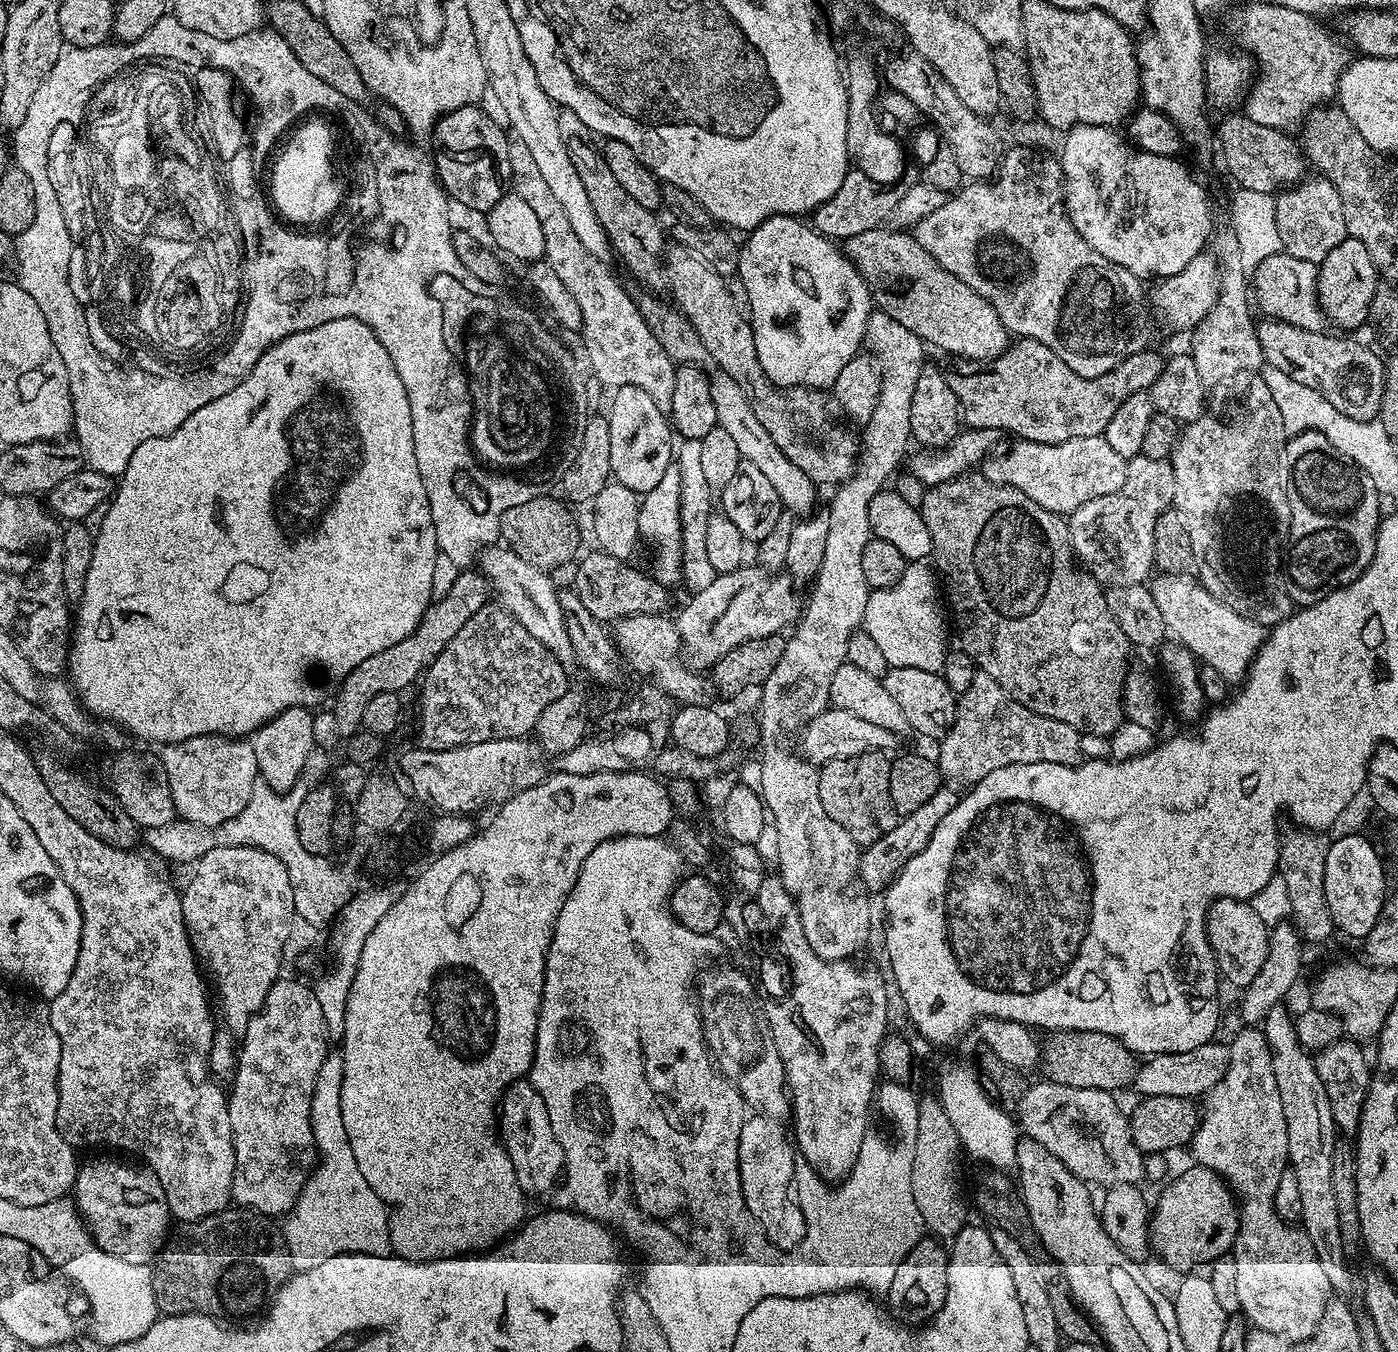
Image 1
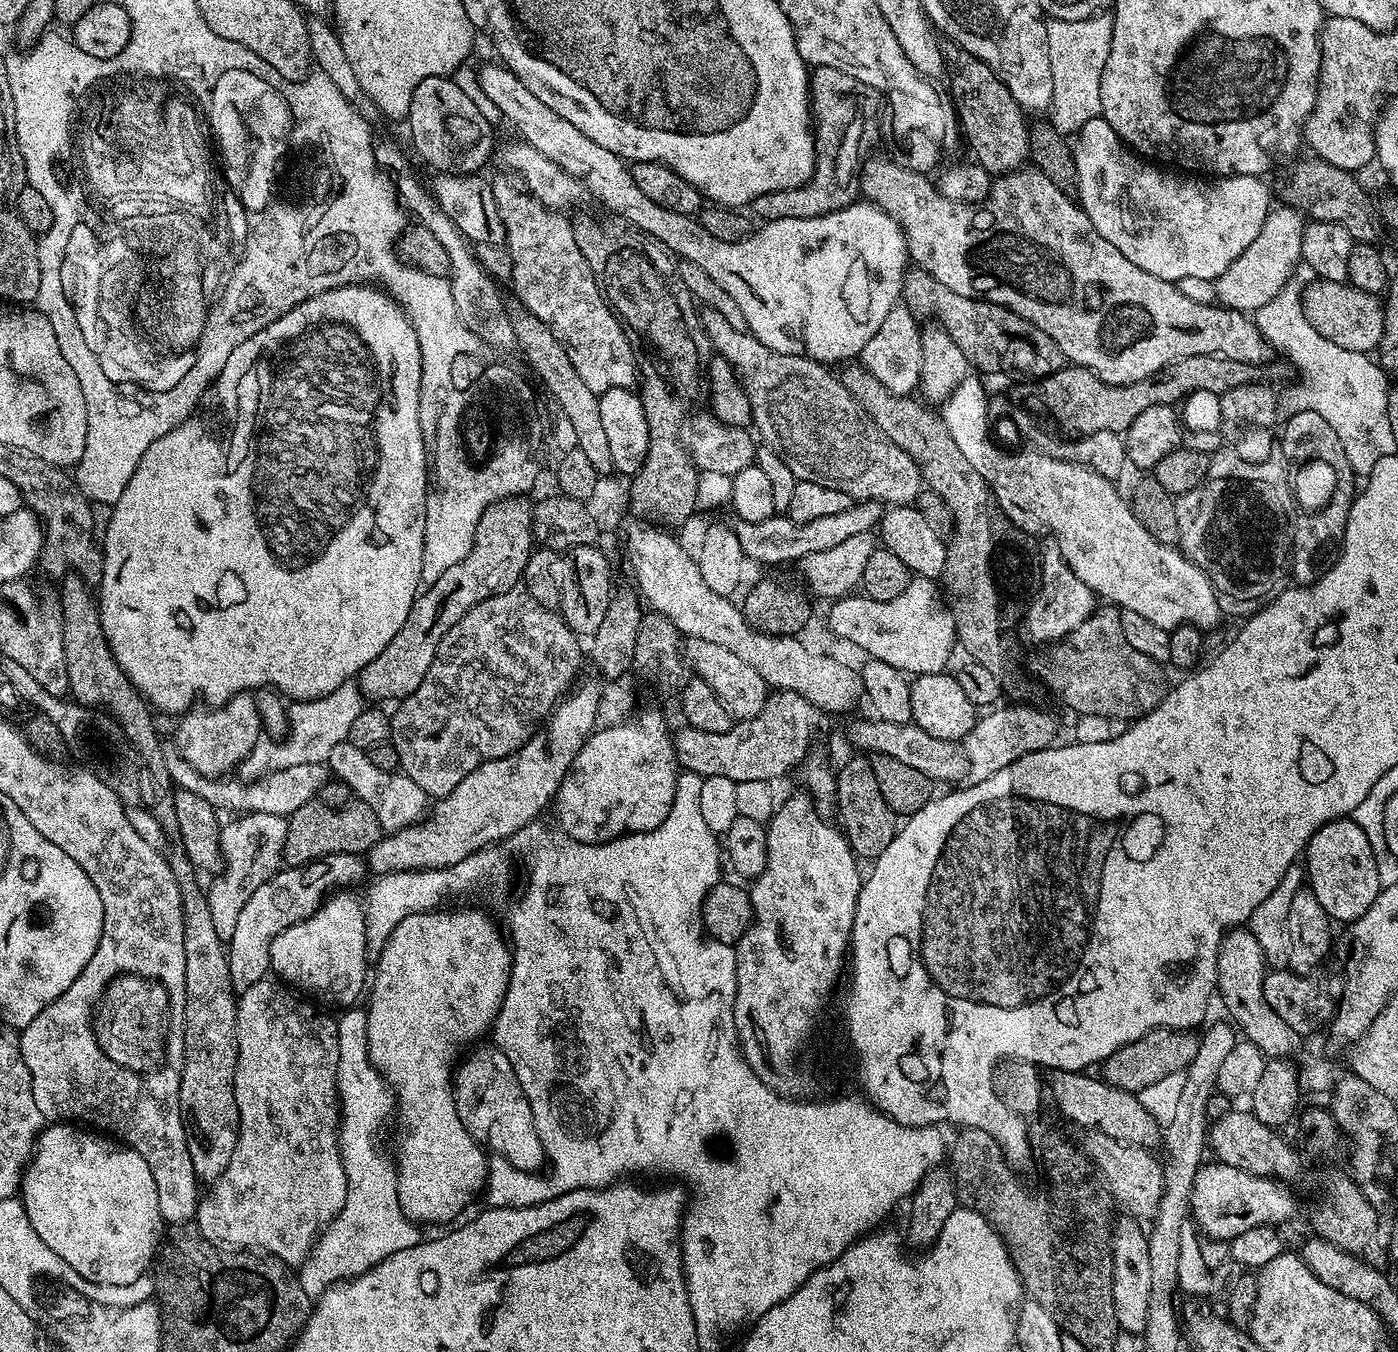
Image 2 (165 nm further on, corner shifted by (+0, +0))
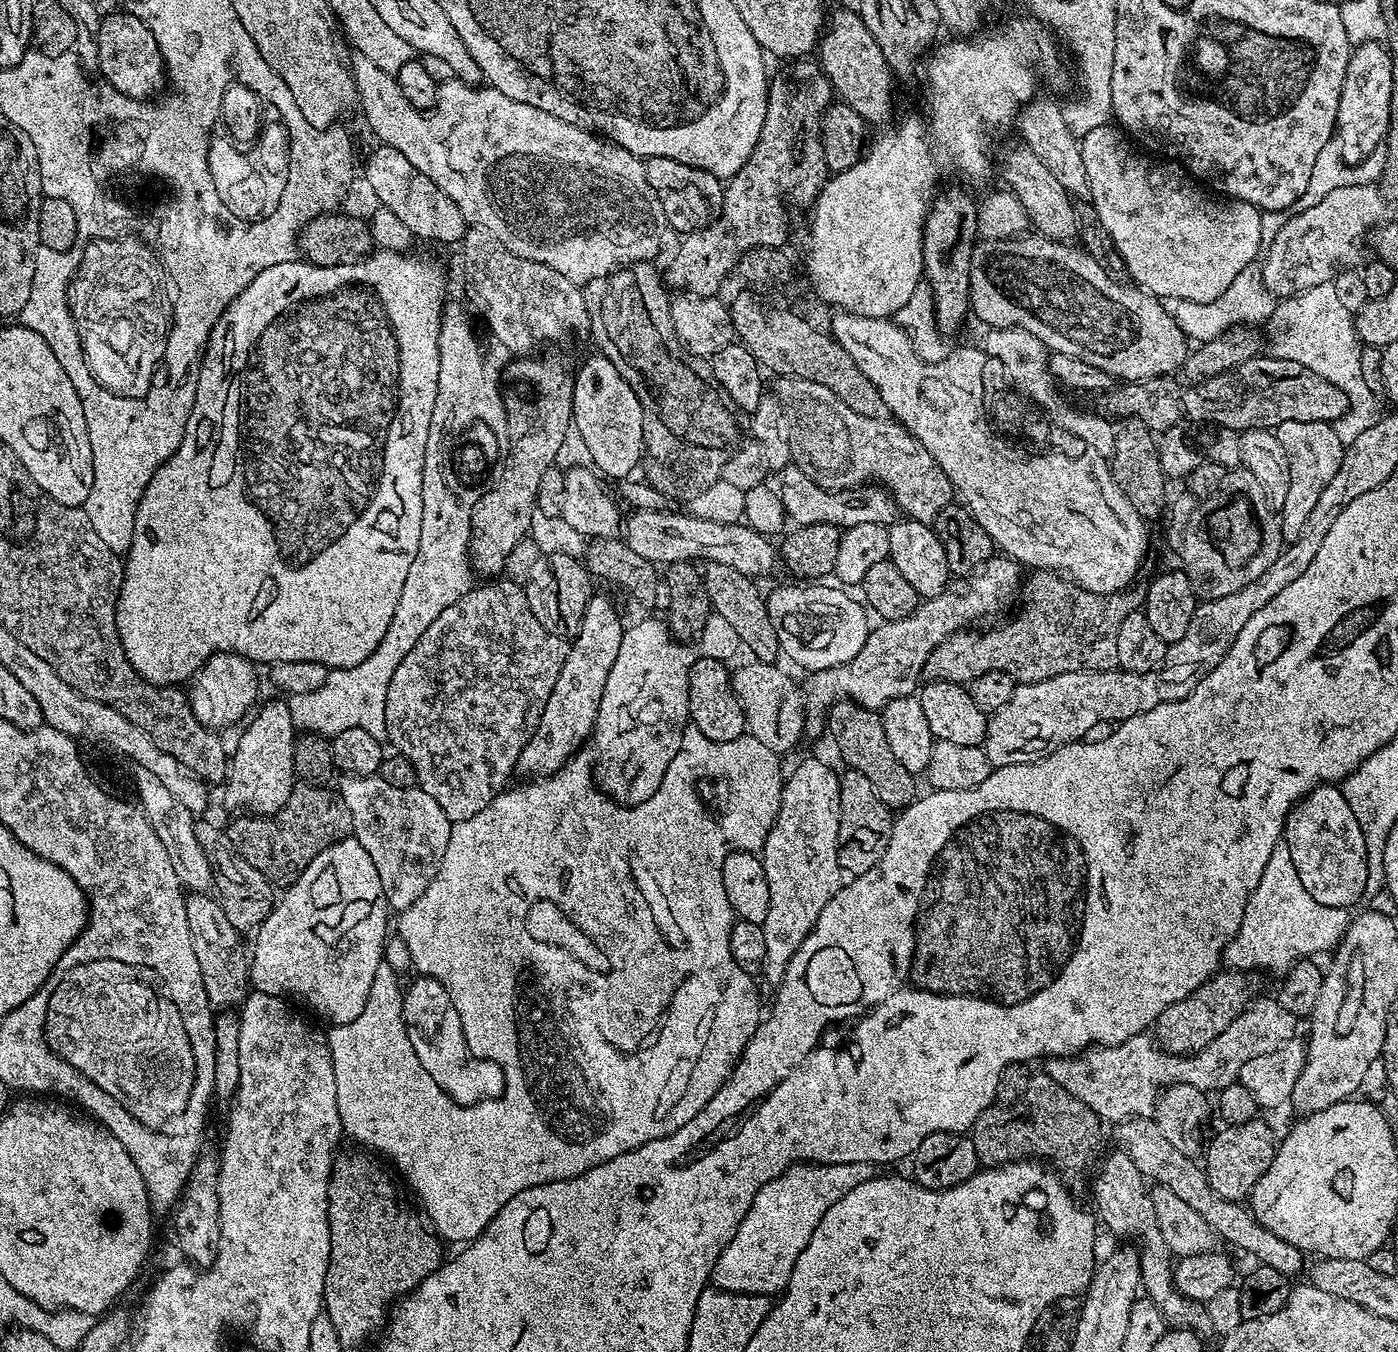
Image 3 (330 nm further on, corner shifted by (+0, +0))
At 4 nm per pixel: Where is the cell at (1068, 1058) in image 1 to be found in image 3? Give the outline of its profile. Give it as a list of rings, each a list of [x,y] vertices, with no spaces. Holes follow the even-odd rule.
[[[1220,970],[1202,986],[1198,986],[1194,994],[1182,998],[1182,1002],[1174,1002],[1174,1006],[1166,1006],[1166,1010],[1162,1010],[1159,1020],[1154,1025],[1154,1039],[1157,1045],[1175,1056],[1193,1056],[1198,1050],[1206,1050],[1206,1046],[1210,1046],[1210,1042],[1214,1042],[1214,1038],[1218,1038],[1218,1034],[1222,1034],[1222,1030],[1226,1030],[1226,1026],[1230,1026],[1230,1022],[1234,1022],[1234,1018],[1238,1018],[1253,999],[1254,993],[1248,985],[1248,980],[1249,977],[1245,973]]]

